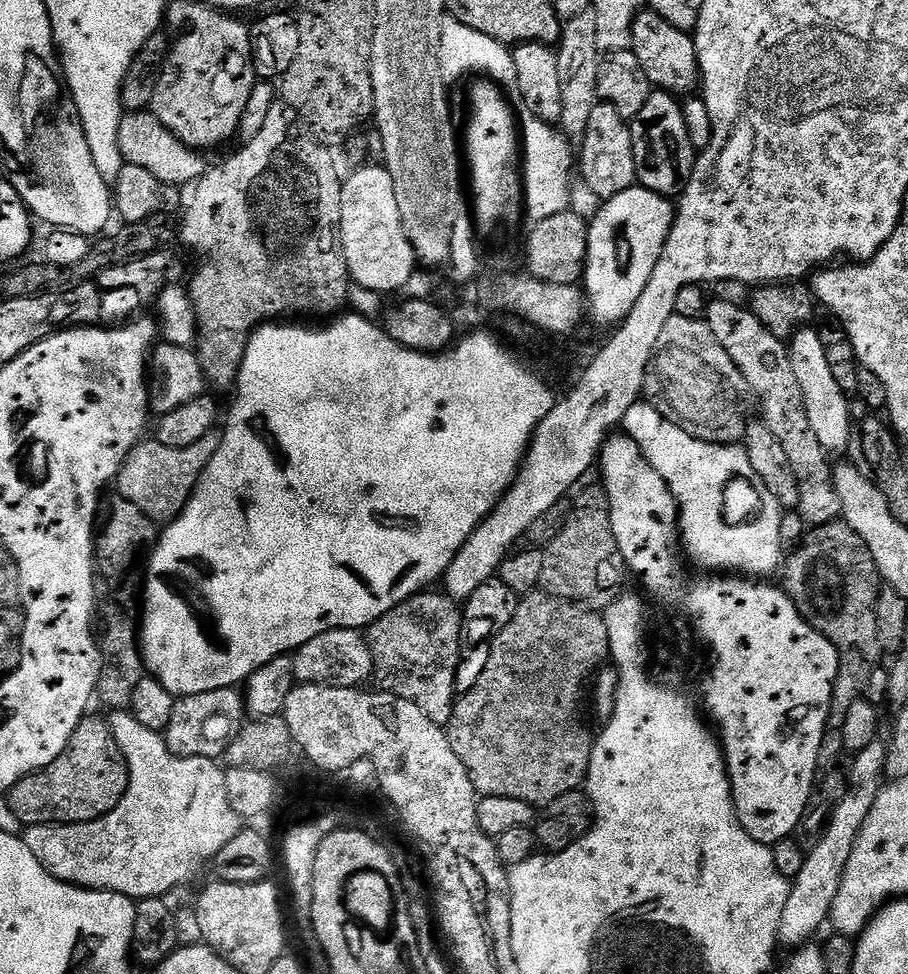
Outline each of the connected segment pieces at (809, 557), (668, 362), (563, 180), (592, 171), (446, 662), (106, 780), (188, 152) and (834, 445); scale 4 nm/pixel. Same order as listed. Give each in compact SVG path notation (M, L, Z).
M833 522L813 527L800 541L797 548L787 553L782 564L784 593L791 598L798 614L814 630L821 632L826 639L840 651L840 673L836 679L836 691L832 697L832 708L828 712L828 731L824 734L823 755L836 756L844 752L844 723L846 714L850 714L850 706L855 700L861 699L867 685L868 676L881 663L880 644L876 630L876 602L881 599L882 577L866 542L858 538L858 534L850 525Z
M675 314L662 326L662 334L658 334L654 354L646 366L643 399L662 418L674 422L686 434L711 444L740 444L744 431L748 428L749 417L744 417L744 396L746 385L738 366L734 366L734 358L722 350L722 345L714 334L710 334L707 323L703 319L682 318Z
M525 115L522 120L522 208L528 211L529 221L550 218L569 211L572 200L572 172L574 176L574 148L559 127Z
M597 103L590 114L590 126L586 126L586 134L578 150L578 172L584 175L584 184L600 196L601 201L622 194L627 188L636 184L636 167L634 166L634 146L632 145L632 129L629 121L614 110L612 104Z
M425 590L417 592L409 600L403 600L394 606L382 618L378 618L366 632L368 649L372 655L374 680L382 686L383 691L394 692L405 698L420 698L423 692L428 692L432 700L440 700L448 683L453 683L462 659L462 637L464 634L464 614L461 605L443 591Z
M93 714L85 715L74 730L66 750L50 762L50 766L40 768L28 776L24 776L8 792L6 803L12 816L20 824L35 826L38 824L88 824L92 820L100 820L110 814L122 802L128 789L128 763L124 760L122 750L112 733L112 725L107 719L99 720Z
M151 111L128 112L120 122L118 130L118 146L122 150L125 161L134 166L142 166L142 170L150 170L154 178L167 184L177 186L191 185L208 171L209 161L203 160L201 153L195 148L186 146Z
M805 326L792 337L788 344L790 366L794 366L794 378L798 378L798 390L802 394L802 402L806 410L806 418L810 418L818 442L822 442L825 452L835 454L848 444L848 439L854 436L854 420L848 413L849 397L834 382L834 374L826 363L826 350L822 350L822 338L815 327Z

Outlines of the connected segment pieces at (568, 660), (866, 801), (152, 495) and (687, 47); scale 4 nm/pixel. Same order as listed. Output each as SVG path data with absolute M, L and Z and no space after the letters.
M537 590L528 593L517 603L514 618L506 622L506 626L497 636L492 637L488 648L488 658L483 661L476 683L467 689L468 693L452 708L452 721L446 724L448 741L458 754L458 762L466 766L466 774L470 774L470 782L476 787L480 796L497 796L498 798L516 798L518 802L526 802L530 807L543 810L550 802L562 798L562 794L570 794L581 787L583 780L589 779L588 767L594 743L594 732L584 725L584 712L580 707L584 704L584 683L597 675L596 667L610 656L610 645L606 634L606 622L599 611L575 604L572 600L563 600L549 592Z
M877 738L867 744L861 752L855 753L852 769L847 769L847 788L845 796L837 802L835 808L824 825L820 839L813 848L807 849L804 865L800 873L791 881L786 910L782 910L780 923L781 945L789 944L795 950L811 941L812 936L823 924L829 923L834 898L838 898L838 890L842 886L842 878L846 874L846 862L850 862L850 854L854 850L854 842L866 822L870 818L870 810L874 810L874 802L878 798L882 781L885 779L884 763L888 745Z
M214 430L206 434L206 438L194 442L194 446L175 448L162 446L155 438L145 438L132 449L132 453L120 467L120 475L114 481L115 487L120 487L117 488L119 495L134 502L134 506L138 506L142 514L155 520L157 525L167 526L188 504L188 499L192 497L192 492L201 474L206 470L210 458L218 454L221 439L221 433Z
M639 12L632 23L632 47L630 51L638 58L638 66L646 74L653 89L684 98L697 91L700 84L700 63L696 53L696 41L689 33L678 30L666 22L657 12Z

